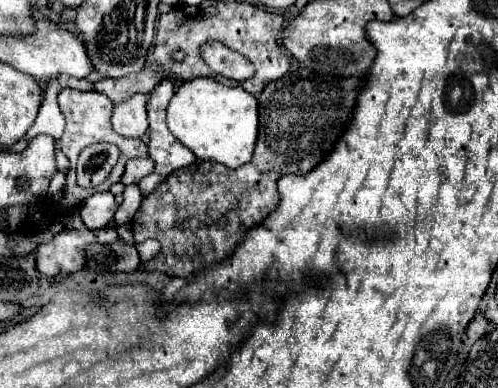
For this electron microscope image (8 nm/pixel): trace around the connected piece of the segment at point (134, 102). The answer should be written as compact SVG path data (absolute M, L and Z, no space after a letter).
M135 94L127 102L117 104L111 116L113 130L127 138L141 138L147 132L147 102L149 94Z

